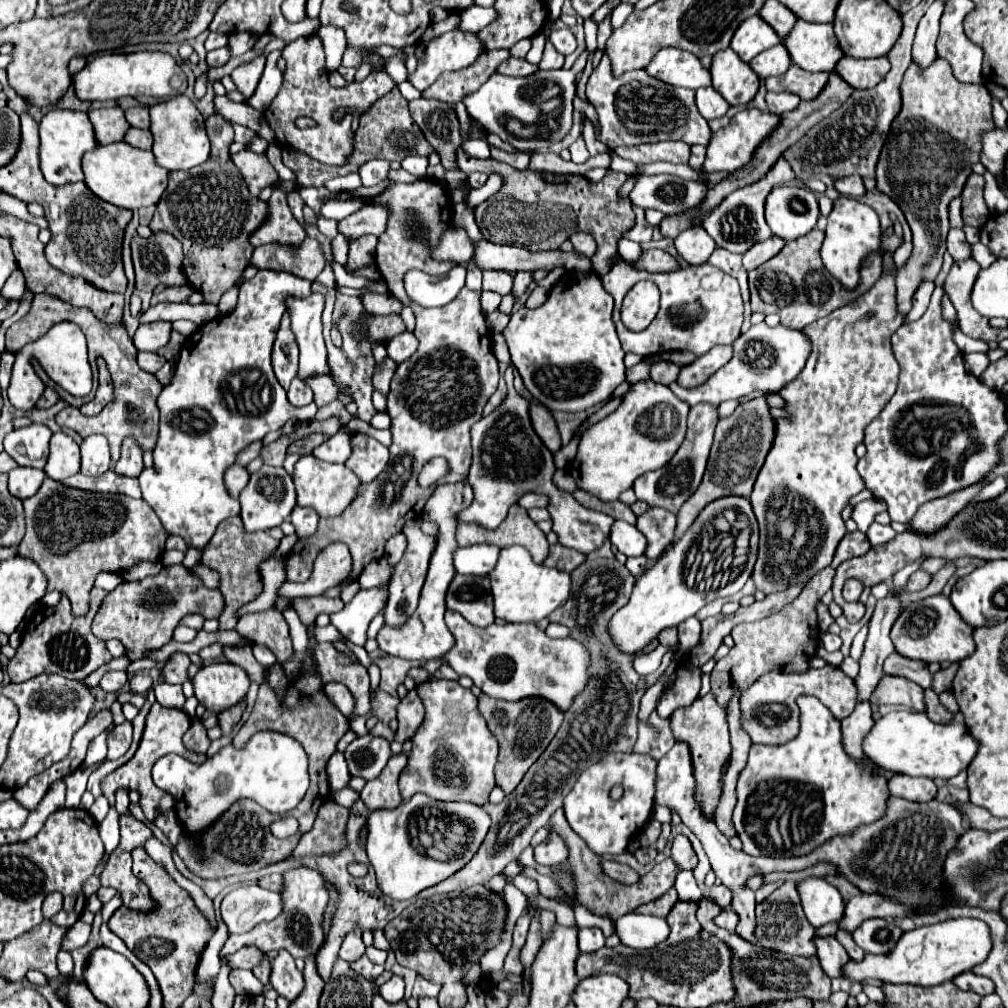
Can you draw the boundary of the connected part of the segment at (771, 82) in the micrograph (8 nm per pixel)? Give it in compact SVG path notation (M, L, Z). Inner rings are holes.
M790 65L790 69L784 75L766 79L766 89L768 91L788 91L808 101L808 99L818 97L826 81L828 81L828 73L808 73L796 65Z

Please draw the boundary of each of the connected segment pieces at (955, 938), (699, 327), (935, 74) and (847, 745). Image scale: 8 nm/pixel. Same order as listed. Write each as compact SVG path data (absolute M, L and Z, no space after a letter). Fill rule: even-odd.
M950 919L936 925L918 927L906 931L892 953L888 955L866 955L862 963L850 961L844 967L844 973L852 981L880 979L886 983L910 983L920 987L940 985L948 979L954 979L960 973L970 971L972 967L986 961L992 949L990 927L980 919Z
M622 261L616 263L610 273L602 275L604 289L614 297L614 313L612 321L616 325L618 337L622 341L622 349L626 353L636 353L640 357L652 357L660 353L670 351L690 351L696 357L710 351L714 345L728 345L740 337L740 327L744 319L744 305L738 281L712 267L712 265L700 265L700 267L682 267L676 271L664 271L664 273L648 273L644 269L636 269L634 265ZM642 279L652 279L660 293L660 311L656 319L640 333L628 331L620 321L620 307L622 299L628 293L632 285L636 285Z
M936 59L928 69L910 65L900 83L900 97L902 109L876 163L876 187L902 209L914 235L912 255L896 275L896 309L908 313L912 295L922 281L934 281L940 273L950 229L948 203L962 193L972 165L980 157L980 135L992 129L994 121L988 89L956 81L944 59Z
M860 703L856 705L854 713L848 715L846 719L842 719L842 747L848 753L848 757L862 761L862 739L868 733L868 729L872 729L874 721L872 721L872 711L870 711L870 703Z

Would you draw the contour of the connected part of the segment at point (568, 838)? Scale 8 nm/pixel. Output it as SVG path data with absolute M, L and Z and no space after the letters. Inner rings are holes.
M558 809L554 815L552 815L552 825L556 829L556 833L566 841L568 849L570 849L570 855L568 855L568 861L570 861L570 869L576 877L576 889L578 889L578 901L594 915L608 915L612 921L616 921L618 917L626 915L626 913L632 913L636 907L644 905L644 903L650 903L652 899L658 899L660 895L664 895L672 885L674 885L674 879L678 875L678 867L674 865L672 859L666 859L662 863L658 863L648 875L642 877L642 881L634 883L634 885L622 885L614 879L610 879L604 871L602 871L602 863L600 863L600 857L596 853L592 853L588 849L588 845L570 829L566 817L564 817L564 811Z

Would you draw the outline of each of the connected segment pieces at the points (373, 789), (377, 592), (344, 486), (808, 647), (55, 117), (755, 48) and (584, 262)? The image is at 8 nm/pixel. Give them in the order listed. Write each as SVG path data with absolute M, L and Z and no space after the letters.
M400 753L400 755L392 755L388 765L384 767L384 771L368 781L360 793L360 799L364 801L364 805L370 809L370 811L376 811L376 809L394 809L402 803L402 797L400 797L400 791L398 791L398 777L400 777L400 771L406 767L406 757Z
M388 587L360 589L352 603L346 603L342 611L329 616L330 623L340 631L344 641L364 647L368 625L372 617L384 607L386 599L388 599Z
M304 455L294 465L292 481L296 485L298 493L298 505L302 507L314 507L320 517L336 517L340 515L356 497L356 491L360 487L360 479L346 467L346 465L334 465L324 463L316 459L314 455Z
M826 567L812 581L804 587L798 599L788 603L778 613L764 617L754 623L740 623L732 629L734 647L730 653L720 659L710 673L712 677L712 693L716 695L716 701L726 707L728 699L734 695L734 691L748 689L758 677L762 677L768 671L784 671L784 673L804 673L808 669L808 661L814 657L820 641L820 631L816 625L816 603L822 599L822 595L832 587L834 569Z
M50 109L40 121L40 169L44 179L56 187L76 183L84 179L80 159L86 151L96 147L96 137L92 131L92 123L86 113L66 111L66 109Z
M756 15L748 17L748 21L744 21L740 29L736 29L730 47L744 63L748 63L752 57L778 45L780 41L782 39L776 35L776 31Z
M472 241L474 255L472 263L478 269L500 269L500 271L536 271L536 269L556 269L564 267L568 271L580 269L592 271L588 257L582 257L574 251L550 251L550 253L532 253L516 245L496 245L490 241Z

